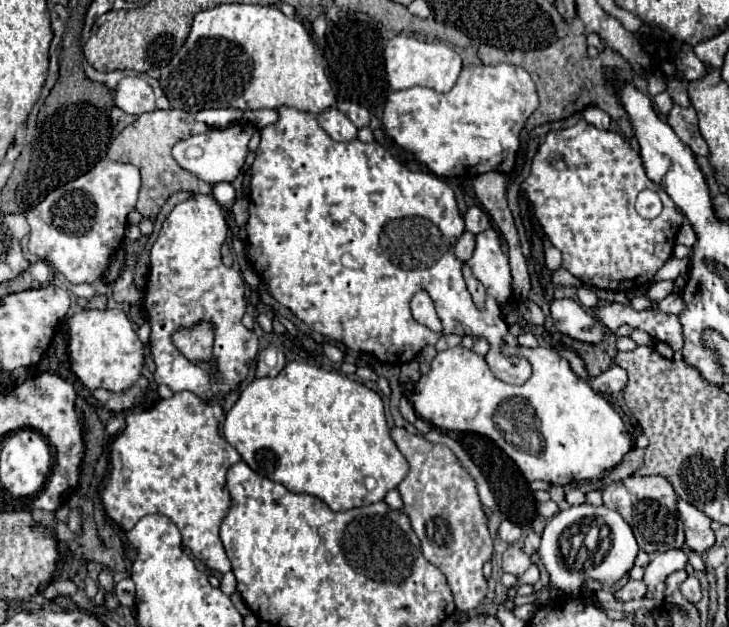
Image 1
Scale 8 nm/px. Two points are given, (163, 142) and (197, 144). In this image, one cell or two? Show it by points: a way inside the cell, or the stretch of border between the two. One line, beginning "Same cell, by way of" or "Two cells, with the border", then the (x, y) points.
Two cells, with the border (211, 128), (206, 133), (192, 135), (188, 139), (180, 141), (172, 149), (172, 155), (180, 164), (180, 167), (208, 183)

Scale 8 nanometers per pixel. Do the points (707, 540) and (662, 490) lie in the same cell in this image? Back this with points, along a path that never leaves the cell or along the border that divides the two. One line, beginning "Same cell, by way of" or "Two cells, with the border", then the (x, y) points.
Two cells, with the border (679, 499), (679, 501), (677, 502), (677, 506), (684, 526), (685, 548)

